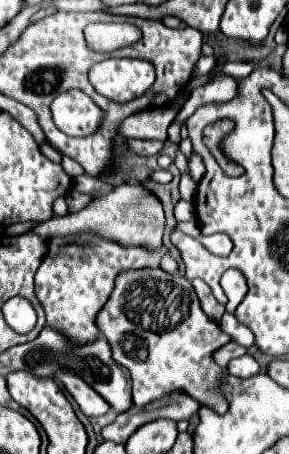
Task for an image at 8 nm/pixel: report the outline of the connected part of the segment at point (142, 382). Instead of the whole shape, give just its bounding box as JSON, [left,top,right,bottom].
[96,268,230,414]

